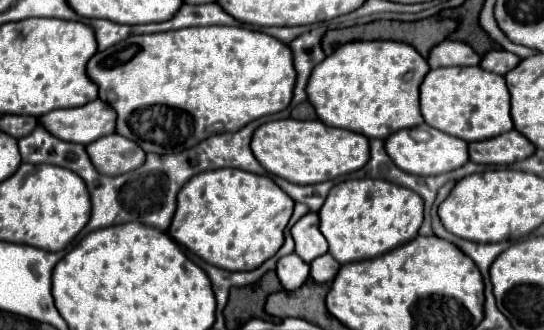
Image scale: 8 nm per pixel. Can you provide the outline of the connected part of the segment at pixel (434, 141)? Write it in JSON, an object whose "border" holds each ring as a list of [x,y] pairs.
{"border":[[[422,125],[424,131],[430,133],[430,139],[428,141],[414,141],[410,135],[408,135],[408,129],[402,129],[398,133],[392,133],[386,141],[384,141],[384,147],[386,147],[386,153],[390,155],[390,159],[404,171],[412,173],[412,175],[440,175],[440,173],[448,173],[448,171],[454,171],[458,167],[462,167],[466,161],[468,161],[468,143],[458,139],[458,137],[452,137],[452,135],[446,135],[438,129],[432,129],[428,125]]]}

